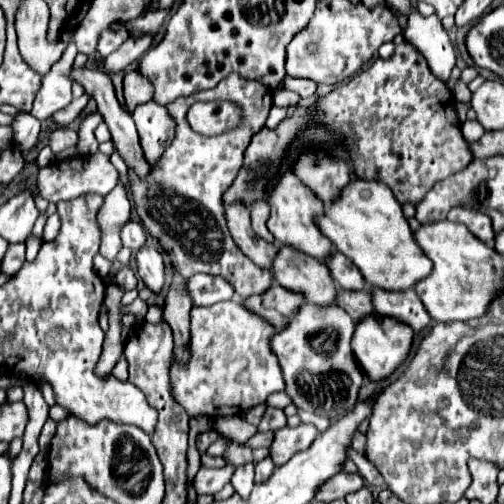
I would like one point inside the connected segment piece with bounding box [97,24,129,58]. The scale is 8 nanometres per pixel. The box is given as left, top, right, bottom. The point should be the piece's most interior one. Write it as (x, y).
(110, 41)

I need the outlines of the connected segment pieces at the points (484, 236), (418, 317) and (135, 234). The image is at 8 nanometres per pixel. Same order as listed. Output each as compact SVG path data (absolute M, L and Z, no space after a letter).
M452 208L448 212L448 220L466 224L474 236L478 236L484 244L494 244L494 230L490 224L490 218L478 210L468 210L468 208Z
M372 288L374 292L374 304L378 304L378 312L384 316L392 316L404 324L408 324L414 332L422 332L426 326L430 326L432 318L428 314L426 320L426 308L422 300L418 298L416 290L410 292L378 292L378 288Z
M126 222L122 228L122 242L126 248L136 252L146 244L146 230L142 228L140 222Z

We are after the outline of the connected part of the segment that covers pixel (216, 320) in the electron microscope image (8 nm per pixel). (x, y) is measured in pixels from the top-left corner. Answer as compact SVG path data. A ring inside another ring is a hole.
M240 300L218 302L208 308L194 306L190 310L190 358L188 362L178 362L172 358L170 364L170 386L174 400L188 412L190 418L244 414L252 406L264 404L272 392L284 390L282 370L278 368L278 360L274 358L274 352L270 352L268 344L274 332L274 326L266 324L266 320L246 310Z

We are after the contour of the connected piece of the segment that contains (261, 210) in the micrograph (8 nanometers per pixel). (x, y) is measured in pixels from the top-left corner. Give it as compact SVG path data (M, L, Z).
M266 202L254 204L254 208L252 208L252 228L254 228L254 232L256 232L260 238L264 238L266 242L274 242L274 236L272 236L272 234L268 232L268 228L266 228L268 216L270 216L270 206L268 206Z

